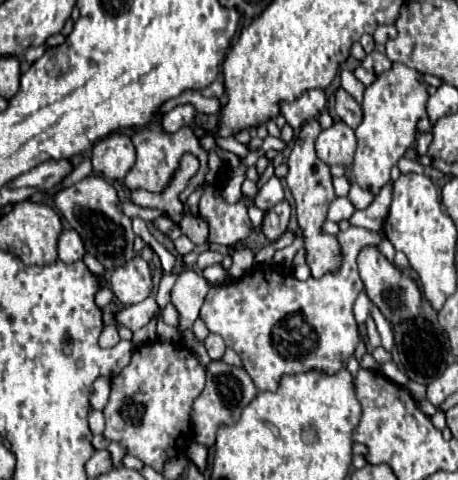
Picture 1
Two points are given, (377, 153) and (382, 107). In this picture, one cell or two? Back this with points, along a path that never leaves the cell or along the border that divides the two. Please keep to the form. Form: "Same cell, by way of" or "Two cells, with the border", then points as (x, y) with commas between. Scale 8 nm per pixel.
Same cell, by way of (385, 130)

